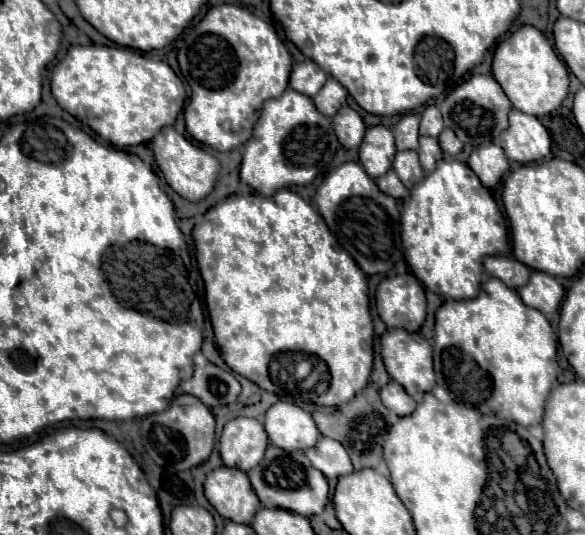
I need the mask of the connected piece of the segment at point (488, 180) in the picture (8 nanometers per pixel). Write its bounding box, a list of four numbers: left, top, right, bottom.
[468,143,510,189]

